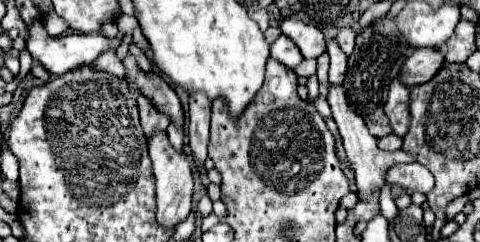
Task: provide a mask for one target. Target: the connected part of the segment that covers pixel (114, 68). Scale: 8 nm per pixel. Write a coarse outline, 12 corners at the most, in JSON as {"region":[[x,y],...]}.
{"region":[[106,50],[94,60],[94,70],[126,78],[126,68],[116,50]]}

